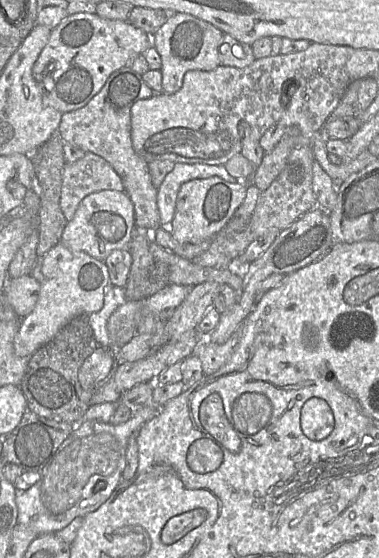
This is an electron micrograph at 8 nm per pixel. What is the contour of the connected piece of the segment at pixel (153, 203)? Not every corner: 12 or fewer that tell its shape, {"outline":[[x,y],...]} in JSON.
{"outline":[[129,66],[114,71],[58,132],[108,161],[137,227],[162,227],[149,163],[133,148],[131,107],[155,92]]}

